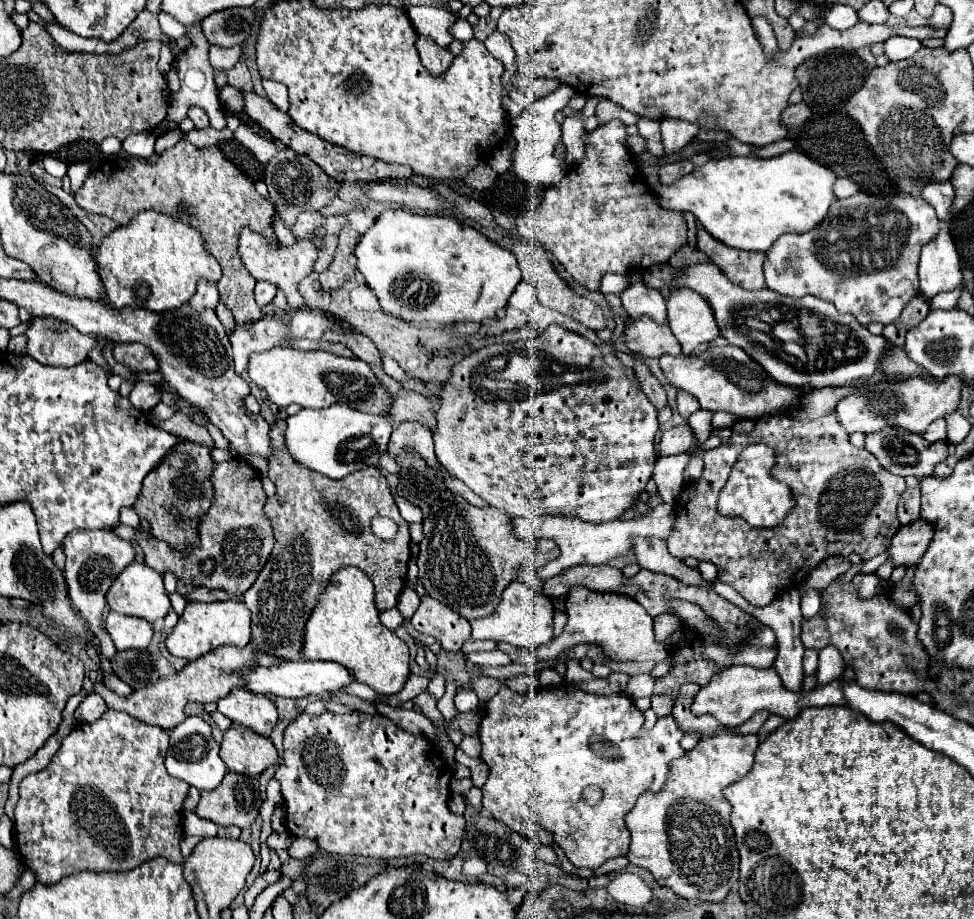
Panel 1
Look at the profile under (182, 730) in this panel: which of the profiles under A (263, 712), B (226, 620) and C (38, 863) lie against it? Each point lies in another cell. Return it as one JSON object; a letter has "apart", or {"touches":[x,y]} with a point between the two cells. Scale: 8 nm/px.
{"A":"apart","B":"apart","C":{"touches":[167,769]}}

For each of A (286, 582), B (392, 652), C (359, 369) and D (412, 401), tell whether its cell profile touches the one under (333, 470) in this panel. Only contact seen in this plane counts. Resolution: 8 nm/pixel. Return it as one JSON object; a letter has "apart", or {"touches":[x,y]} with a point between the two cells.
{"A":{"touches":[314,470]},"B":"apart","C":{"touches":[348,405]},"D":{"touches":[389,419]}}

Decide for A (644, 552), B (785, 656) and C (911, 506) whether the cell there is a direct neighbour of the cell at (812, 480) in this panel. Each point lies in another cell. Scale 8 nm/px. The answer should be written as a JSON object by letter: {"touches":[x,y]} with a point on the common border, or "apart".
{"A":{"touches":[671,553]},"B":{"touches":[747,600]},"C":{"touches":[897,505]}}

